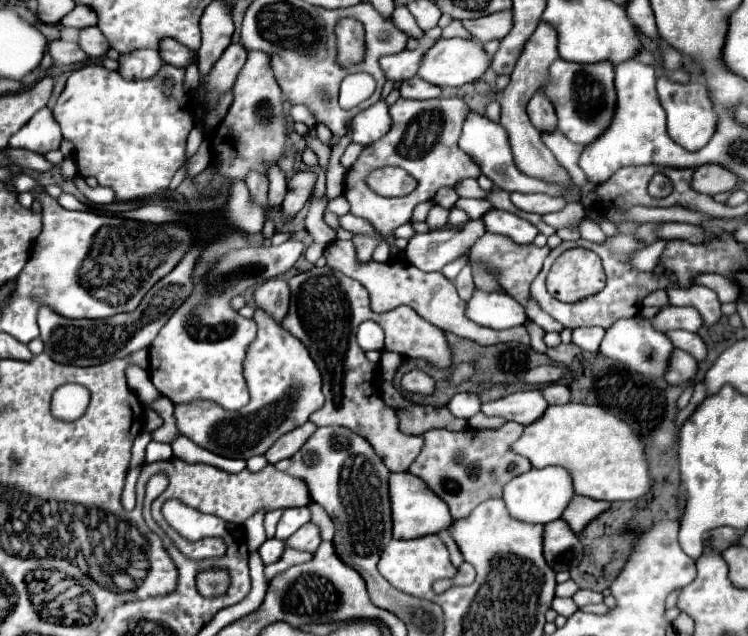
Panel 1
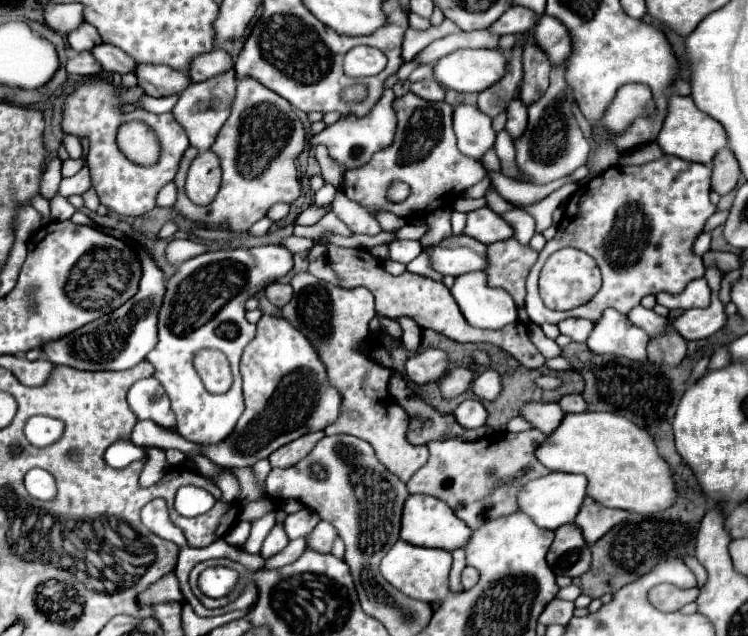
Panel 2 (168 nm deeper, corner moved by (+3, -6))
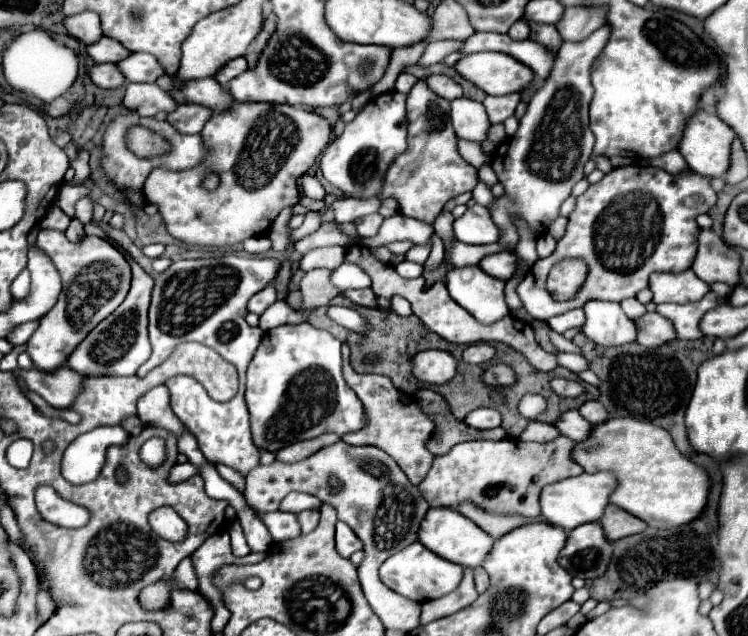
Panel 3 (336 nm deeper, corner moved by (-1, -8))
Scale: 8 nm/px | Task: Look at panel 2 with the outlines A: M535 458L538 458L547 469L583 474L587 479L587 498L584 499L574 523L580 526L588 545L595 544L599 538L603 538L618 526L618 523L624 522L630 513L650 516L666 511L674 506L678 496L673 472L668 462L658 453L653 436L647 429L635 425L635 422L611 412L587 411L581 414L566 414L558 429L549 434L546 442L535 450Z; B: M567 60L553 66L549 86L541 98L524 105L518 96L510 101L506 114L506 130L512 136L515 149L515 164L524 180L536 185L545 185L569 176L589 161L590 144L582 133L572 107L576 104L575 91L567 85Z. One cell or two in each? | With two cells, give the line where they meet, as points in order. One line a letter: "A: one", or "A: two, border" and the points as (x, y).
A: two, border (587, 497), (591, 497), (608, 507), (625, 509), (629, 513)
B: two, border (527, 105), (526, 127), (520, 135), (513, 139)

